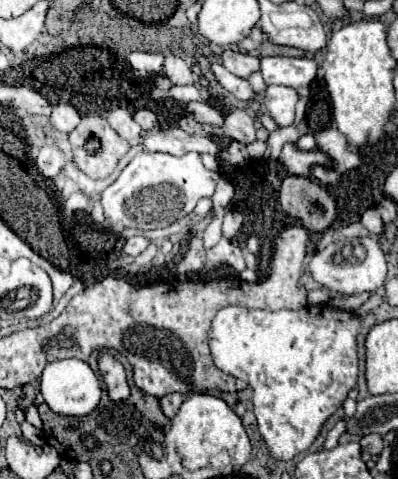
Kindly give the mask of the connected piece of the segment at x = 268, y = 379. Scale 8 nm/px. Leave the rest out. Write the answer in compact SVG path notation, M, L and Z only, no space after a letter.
M314 305L304 309L282 309L282 311L260 311L248 307L224 307L212 319L210 327L210 349L216 367L232 377L246 381L252 391L254 413L258 419L258 429L266 441L272 457L292 459L294 455L306 451L324 421L344 403L348 391L356 387L358 381L358 355L356 355L356 335L360 319L348 311L338 311L330 305Z

